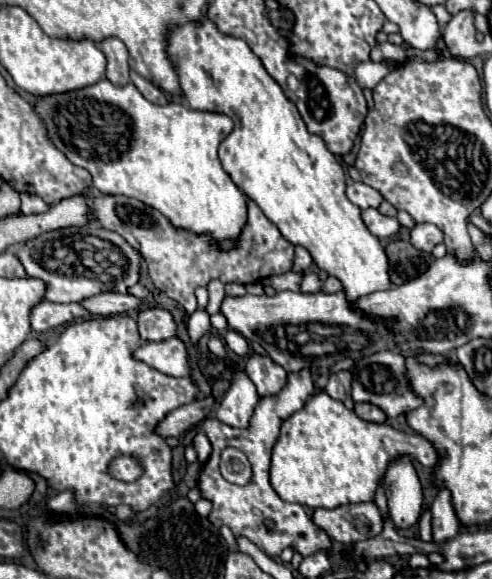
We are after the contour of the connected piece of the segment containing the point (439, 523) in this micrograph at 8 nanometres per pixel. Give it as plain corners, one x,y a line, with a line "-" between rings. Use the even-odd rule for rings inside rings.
441,488
433,500
433,538
443,542
453,538
459,532
459,518
455,514
451,492
447,488

